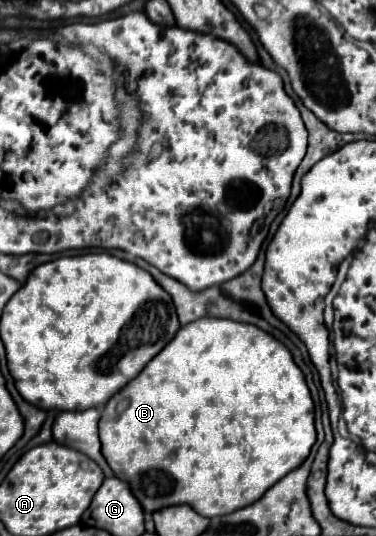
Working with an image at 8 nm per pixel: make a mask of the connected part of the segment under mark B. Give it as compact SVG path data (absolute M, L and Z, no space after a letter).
M201 318L197 322L181 326L175 338L143 368L143 372L105 404L105 410L99 420L99 438L103 446L103 456L107 464L111 466L113 474L129 484L133 496L139 500L139 504L143 506L147 514L159 512L167 506L187 504L205 518L217 518L257 502L275 482L279 482L285 474L301 466L301 462L309 456L311 446L315 444L313 400L305 384L303 372L297 368L289 350L279 340L271 338L269 334L261 332L259 328L251 324L239 324L233 320L217 320L217 318Z

